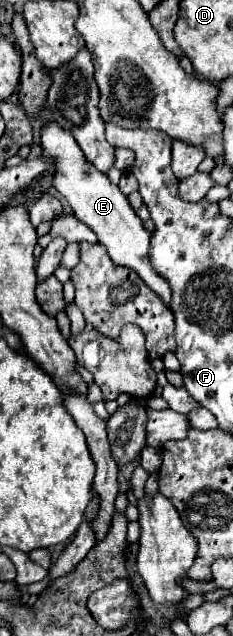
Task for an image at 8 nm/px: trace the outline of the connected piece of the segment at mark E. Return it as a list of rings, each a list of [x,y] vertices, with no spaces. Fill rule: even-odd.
[[[49,121],[41,129],[41,147],[43,147],[43,157],[53,163],[53,187],[67,199],[71,205],[73,213],[77,219],[81,219],[85,225],[89,225],[97,237],[99,243],[105,245],[109,257],[113,259],[115,265],[129,267],[135,271],[161,299],[165,305],[169,305],[171,299],[171,289],[167,281],[163,281],[149,263],[149,239],[151,233],[143,227],[143,221],[133,213],[129,199],[119,191],[117,185],[109,181],[105,173],[99,173],[93,165],[87,163],[83,157],[83,151],[79,149],[75,137],[71,131],[63,129],[61,125],[55,125],[55,121]]]

